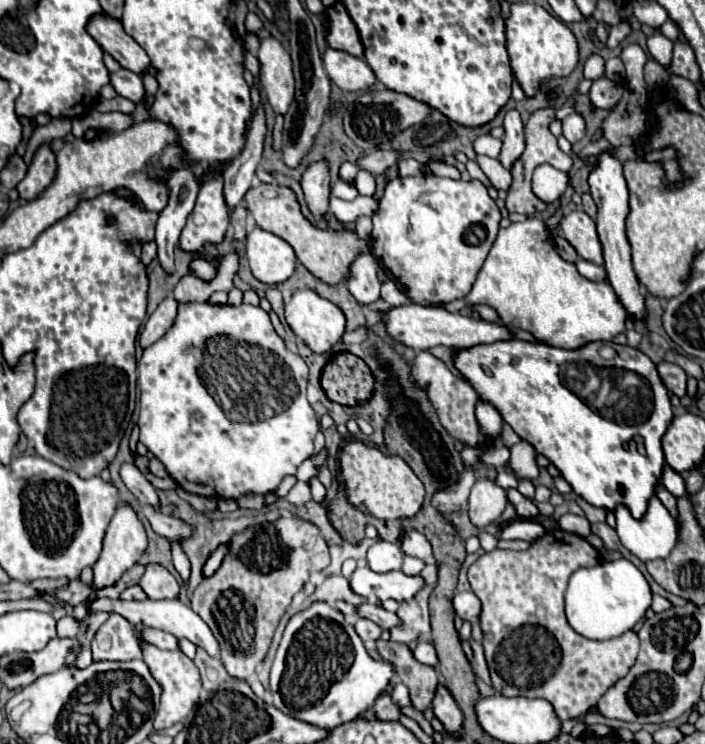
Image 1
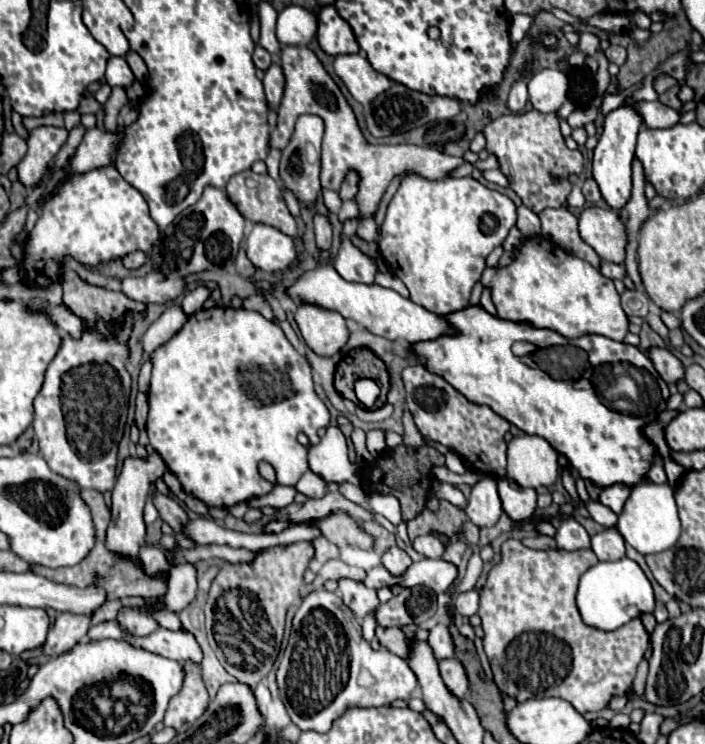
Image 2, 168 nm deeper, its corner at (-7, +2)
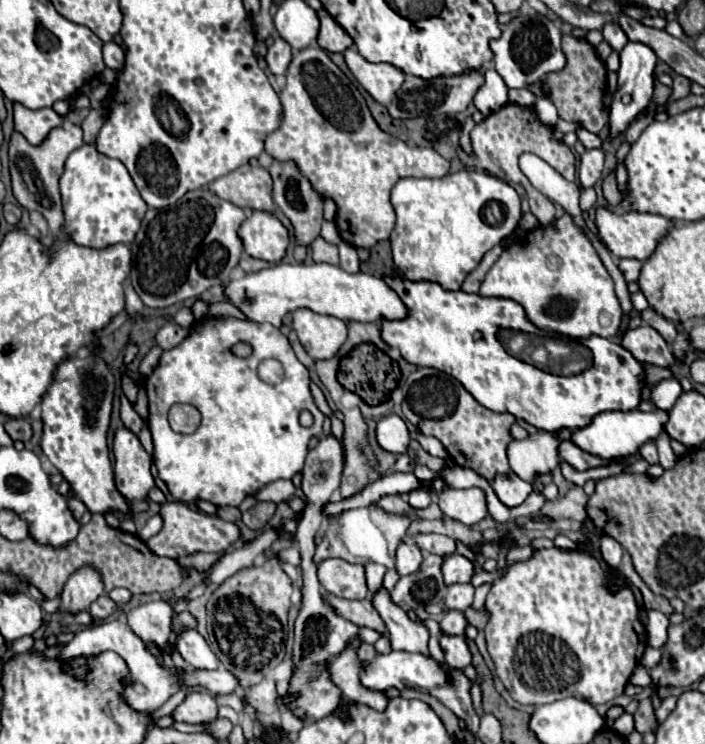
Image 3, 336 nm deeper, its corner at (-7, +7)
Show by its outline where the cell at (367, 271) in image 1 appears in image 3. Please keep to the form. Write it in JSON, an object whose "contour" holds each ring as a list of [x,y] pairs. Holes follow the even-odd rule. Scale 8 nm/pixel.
{"contour":[[[338,247],[340,249],[340,267],[348,273],[360,271],[360,259],[356,255],[356,247]]]}

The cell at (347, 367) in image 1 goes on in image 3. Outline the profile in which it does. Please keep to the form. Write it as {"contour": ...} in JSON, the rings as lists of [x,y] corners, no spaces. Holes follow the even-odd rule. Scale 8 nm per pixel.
{"contour":[[[362,343],[354,347],[346,357],[340,359],[338,367],[338,381],[344,389],[360,395],[368,405],[378,405],[386,399],[390,399],[392,389],[396,387],[396,381],[400,379],[400,367],[376,345]]]}

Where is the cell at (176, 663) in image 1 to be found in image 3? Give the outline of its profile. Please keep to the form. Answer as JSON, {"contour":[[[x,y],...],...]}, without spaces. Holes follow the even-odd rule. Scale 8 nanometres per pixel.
{"contour":[[[188,693],[186,699],[172,711],[174,721],[184,721],[184,723],[204,723],[212,721],[218,713],[218,705],[212,695],[208,693]]]}

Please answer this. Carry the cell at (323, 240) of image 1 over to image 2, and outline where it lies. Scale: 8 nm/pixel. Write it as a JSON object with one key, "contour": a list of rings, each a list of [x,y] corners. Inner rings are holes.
{"contour":[[[244,170],[230,178],[230,182],[226,184],[226,194],[244,218],[248,218],[252,222],[262,222],[262,224],[274,226],[288,236],[296,236],[296,220],[292,218],[292,214],[288,212],[286,204],[284,204],[284,196],[280,194],[278,182],[272,180],[268,174],[256,174],[252,170]]]}

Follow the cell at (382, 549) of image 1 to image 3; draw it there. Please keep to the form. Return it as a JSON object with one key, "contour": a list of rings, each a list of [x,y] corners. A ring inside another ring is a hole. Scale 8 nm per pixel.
{"contour":[[[400,543],[398,551],[396,551],[396,559],[394,559],[394,569],[398,571],[400,577],[414,573],[420,567],[422,555],[420,549],[414,543]]]}

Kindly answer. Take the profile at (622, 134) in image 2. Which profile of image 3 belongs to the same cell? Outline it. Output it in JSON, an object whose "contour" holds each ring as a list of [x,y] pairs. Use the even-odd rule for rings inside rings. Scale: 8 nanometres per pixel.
{"contour":[[[628,41],[626,47],[620,51],[620,69],[618,69],[618,89],[614,93],[612,105],[610,105],[610,139],[616,139],[626,133],[630,123],[650,105],[654,95],[654,67],[658,63],[658,57],[648,49],[648,45],[632,43]]]}

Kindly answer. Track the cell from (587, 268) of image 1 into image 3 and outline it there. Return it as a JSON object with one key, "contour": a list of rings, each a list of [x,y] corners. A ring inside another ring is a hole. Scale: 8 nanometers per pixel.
{"contour":[[[620,259],[618,261],[618,269],[624,273],[626,281],[636,281],[642,269],[642,261],[638,259]]]}

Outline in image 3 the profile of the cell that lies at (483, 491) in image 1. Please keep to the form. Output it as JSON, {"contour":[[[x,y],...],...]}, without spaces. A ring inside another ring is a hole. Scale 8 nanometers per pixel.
{"contour":[[[480,487],[444,489],[438,493],[438,505],[446,517],[466,525],[476,525],[488,515],[486,493]]]}

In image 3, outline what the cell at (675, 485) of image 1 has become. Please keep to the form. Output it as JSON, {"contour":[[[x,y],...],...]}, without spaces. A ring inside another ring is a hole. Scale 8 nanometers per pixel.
{"contour":[[[638,409],[628,411],[628,413],[620,413],[620,411],[598,413],[592,419],[592,425],[574,431],[570,441],[574,445],[578,445],[580,449],[584,449],[592,455],[598,455],[602,459],[618,459],[618,457],[626,457],[630,453],[636,453],[647,441],[656,440],[661,431],[664,431],[666,421],[668,421],[668,413],[662,409],[654,409],[650,413],[644,413]]]}

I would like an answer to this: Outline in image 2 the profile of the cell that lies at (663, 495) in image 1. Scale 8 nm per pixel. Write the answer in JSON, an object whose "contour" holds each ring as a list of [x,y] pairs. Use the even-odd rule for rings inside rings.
{"contour":[[[658,460],[652,464],[652,470],[648,470],[648,478],[654,482],[654,484],[662,484],[666,482],[666,472],[664,472],[664,464]]]}

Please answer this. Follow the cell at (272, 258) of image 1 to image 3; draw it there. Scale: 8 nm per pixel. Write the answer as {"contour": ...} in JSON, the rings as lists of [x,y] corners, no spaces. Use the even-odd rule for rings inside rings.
{"contour":[[[252,211],[238,233],[246,253],[268,263],[280,263],[290,245],[288,229],[274,215],[264,211]]]}

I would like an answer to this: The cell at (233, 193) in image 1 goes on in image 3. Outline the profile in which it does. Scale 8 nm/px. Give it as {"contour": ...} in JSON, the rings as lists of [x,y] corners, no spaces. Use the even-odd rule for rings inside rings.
{"contour":[[[278,35],[274,37],[274,45],[268,49],[266,53],[266,63],[268,63],[268,71],[272,75],[286,75],[286,69],[288,69],[288,63],[292,59],[292,47],[280,39]]]}

